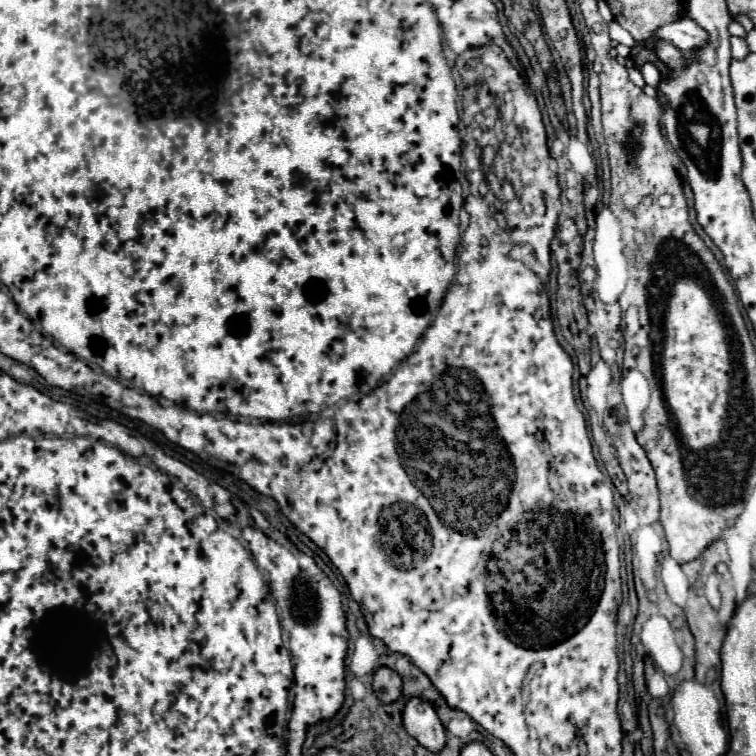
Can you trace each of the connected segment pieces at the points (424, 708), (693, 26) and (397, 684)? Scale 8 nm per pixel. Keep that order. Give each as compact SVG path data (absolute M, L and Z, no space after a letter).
M418 696L406 700L406 706L402 710L402 724L410 736L414 736L432 752L442 750L442 746L446 744L446 732L436 710L430 702Z
M680 18L678 22L670 22L666 26L660 26L654 36L654 40L662 40L666 44L672 44L678 50L694 50L706 44L708 34L690 18Z
M380 666L372 674L372 690L382 702L392 702L402 694L402 678L392 668Z

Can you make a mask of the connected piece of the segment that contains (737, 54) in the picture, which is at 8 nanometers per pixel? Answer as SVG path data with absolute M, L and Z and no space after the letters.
M732 36L732 38L730 38L730 44L732 44L732 56L734 56L736 60L742 60L742 58L750 52L748 46L746 46L746 40L744 40L744 38Z

